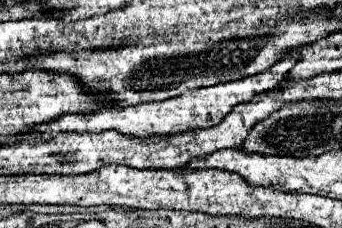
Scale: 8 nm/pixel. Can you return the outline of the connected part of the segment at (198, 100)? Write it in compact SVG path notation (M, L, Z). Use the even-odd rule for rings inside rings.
M298 55L284 57L280 63L272 65L268 71L264 71L260 75L252 75L248 79L240 79L234 83L222 83L216 87L188 91L180 97L172 97L172 99L166 99L160 103L144 103L144 105L122 107L122 109L120 107L102 107L102 109L96 109L86 115L82 115L82 113L62 115L54 121L36 125L34 131L40 133L40 137L48 141L48 139L54 139L58 133L70 133L70 131L100 133L106 129L116 129L118 133L130 135L130 137L150 137L150 135L168 135L168 133L186 133L186 131L194 131L194 129L206 129L206 127L212 127L214 123L220 123L220 119L224 119L224 115L228 115L228 111L232 111L232 107L236 107L236 103L248 103L254 99L254 95L274 89L280 81L284 81L288 77L296 59L300 59L300 57Z

